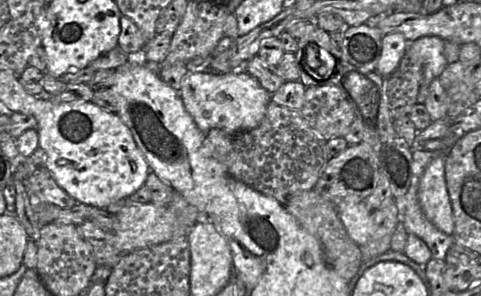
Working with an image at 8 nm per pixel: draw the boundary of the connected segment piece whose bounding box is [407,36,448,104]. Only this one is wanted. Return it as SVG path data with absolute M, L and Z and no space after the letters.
M424 36L409 41L407 56L410 60L419 60L423 68L423 79L417 96L419 104L425 103L431 82L438 78L448 65L444 54L445 42L437 36Z

